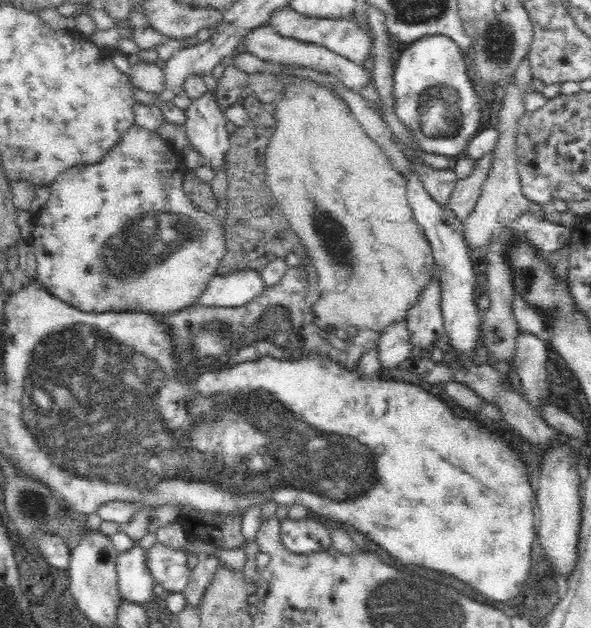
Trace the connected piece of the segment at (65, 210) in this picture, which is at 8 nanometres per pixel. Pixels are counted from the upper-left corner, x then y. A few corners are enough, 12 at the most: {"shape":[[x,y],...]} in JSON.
{"shape":[[134,123],[51,183],[37,279],[168,317],[227,252],[181,152]]}

